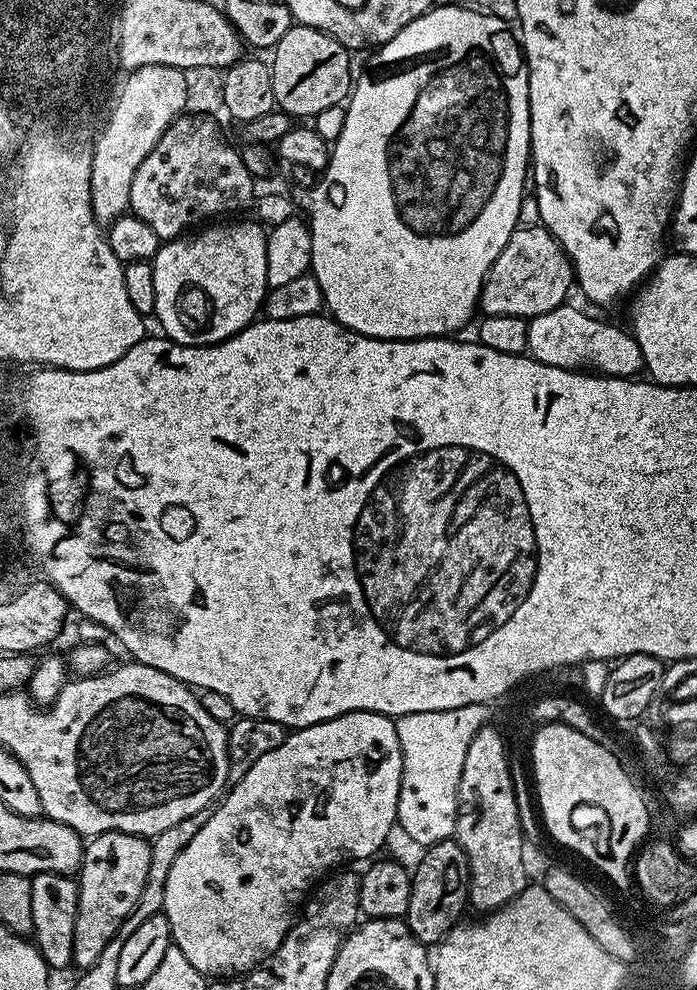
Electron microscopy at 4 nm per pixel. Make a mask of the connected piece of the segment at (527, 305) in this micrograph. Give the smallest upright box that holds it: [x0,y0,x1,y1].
[478,226,574,318]

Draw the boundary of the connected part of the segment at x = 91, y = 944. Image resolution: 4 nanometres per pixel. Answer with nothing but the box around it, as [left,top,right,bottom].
[72,832,152,970]

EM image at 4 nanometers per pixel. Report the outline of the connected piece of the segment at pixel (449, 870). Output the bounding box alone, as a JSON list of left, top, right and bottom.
[406,838,468,946]

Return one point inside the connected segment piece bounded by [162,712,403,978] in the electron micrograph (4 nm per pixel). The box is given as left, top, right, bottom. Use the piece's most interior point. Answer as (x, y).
(329, 793)

